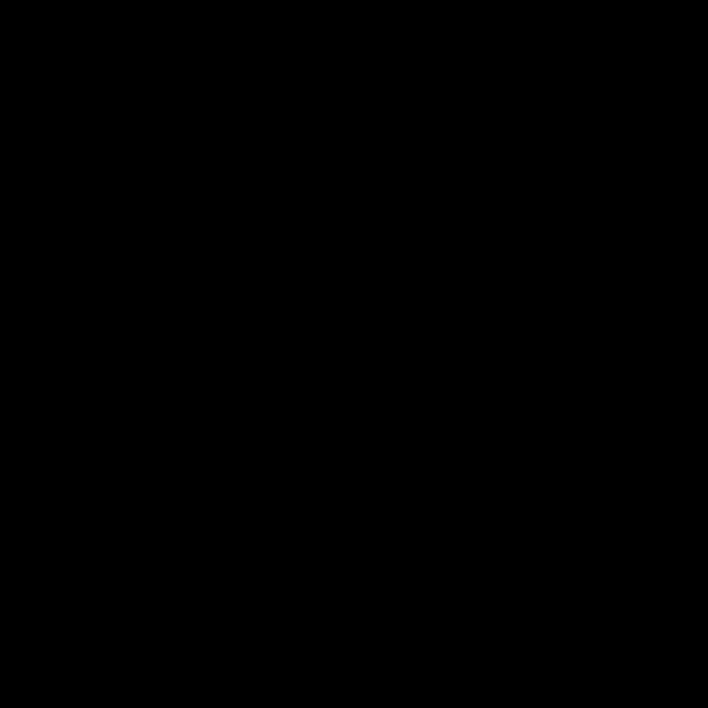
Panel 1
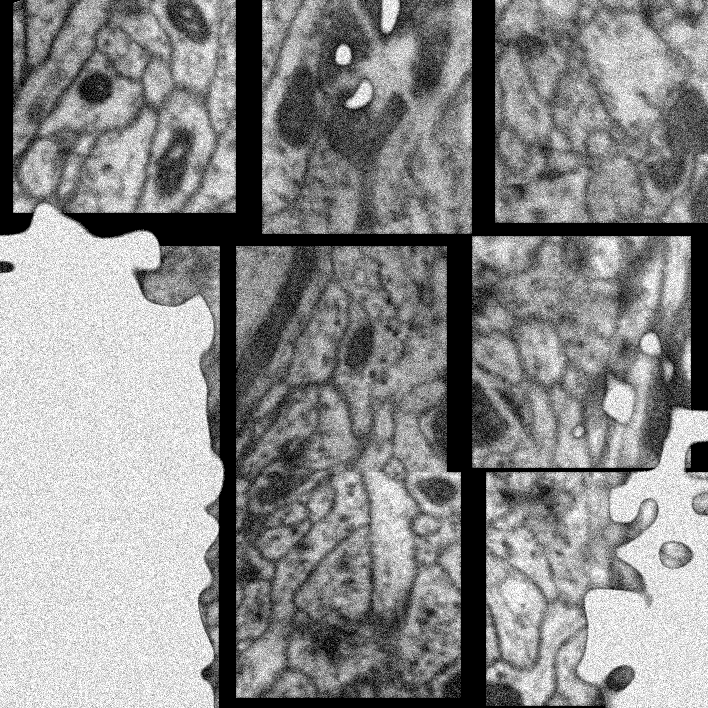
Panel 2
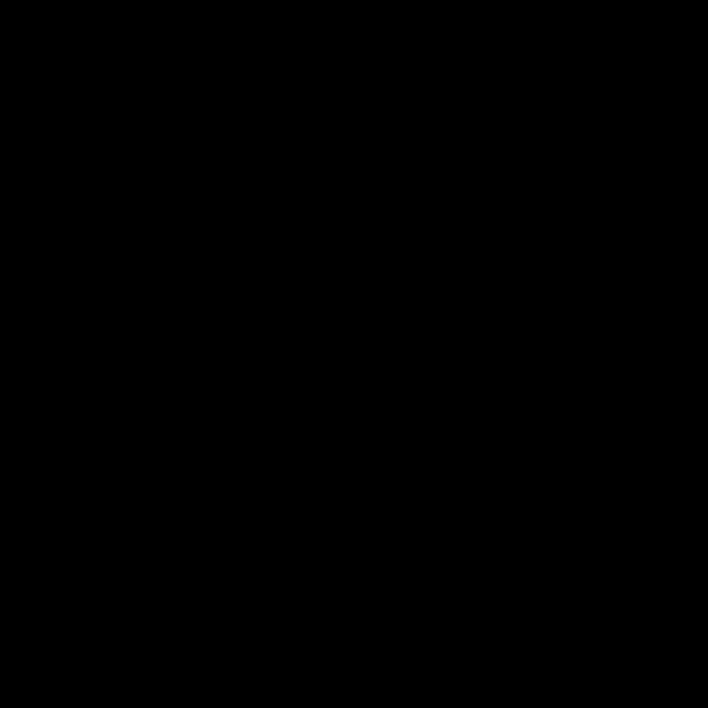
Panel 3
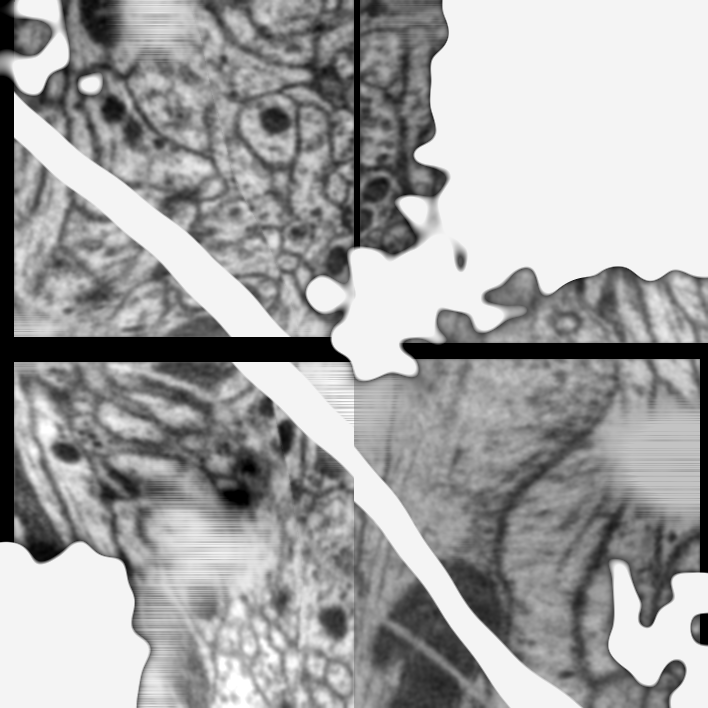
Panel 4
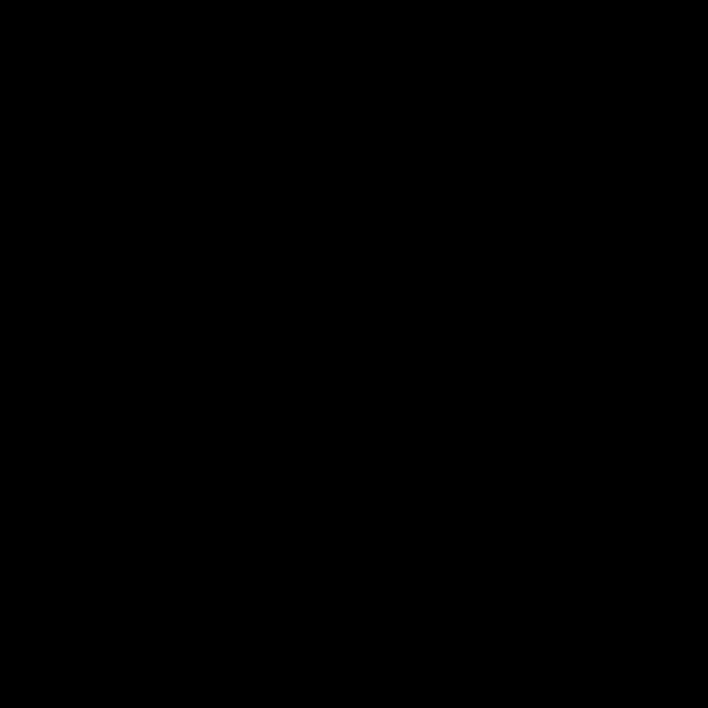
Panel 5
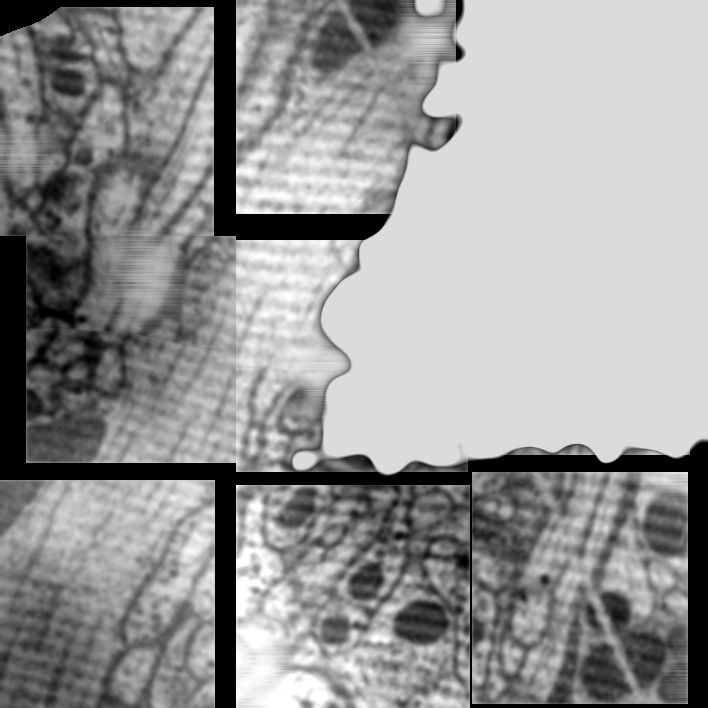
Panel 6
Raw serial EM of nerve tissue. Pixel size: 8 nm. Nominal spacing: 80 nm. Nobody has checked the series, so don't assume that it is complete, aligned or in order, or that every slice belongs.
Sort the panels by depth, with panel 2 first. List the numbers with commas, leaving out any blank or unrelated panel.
2, 4, 6

